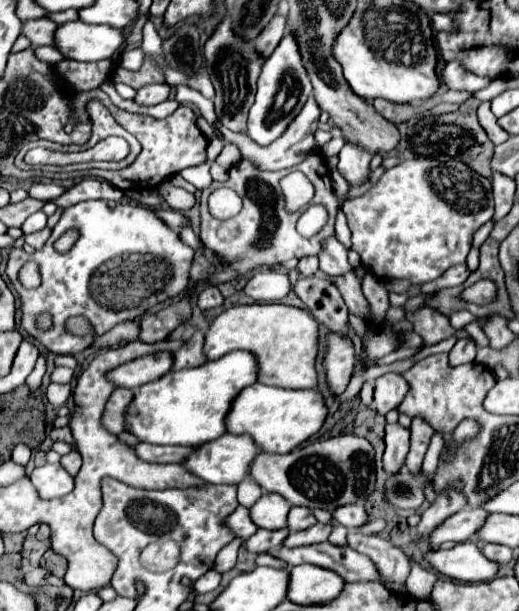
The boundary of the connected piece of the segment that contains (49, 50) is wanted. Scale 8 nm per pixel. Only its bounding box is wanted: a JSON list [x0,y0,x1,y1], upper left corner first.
[35,46,65,64]

